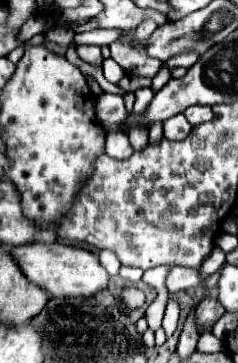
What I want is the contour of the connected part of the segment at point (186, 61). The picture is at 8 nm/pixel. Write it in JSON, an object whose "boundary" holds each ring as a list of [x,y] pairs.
{"boundary":[[[189,53],[189,55],[177,55],[177,57],[171,57],[171,59],[167,61],[167,69],[169,69],[169,71],[173,71],[173,69],[177,69],[177,67],[189,69],[189,67],[195,65],[197,59],[199,59],[199,57],[197,57],[195,53]]]}

